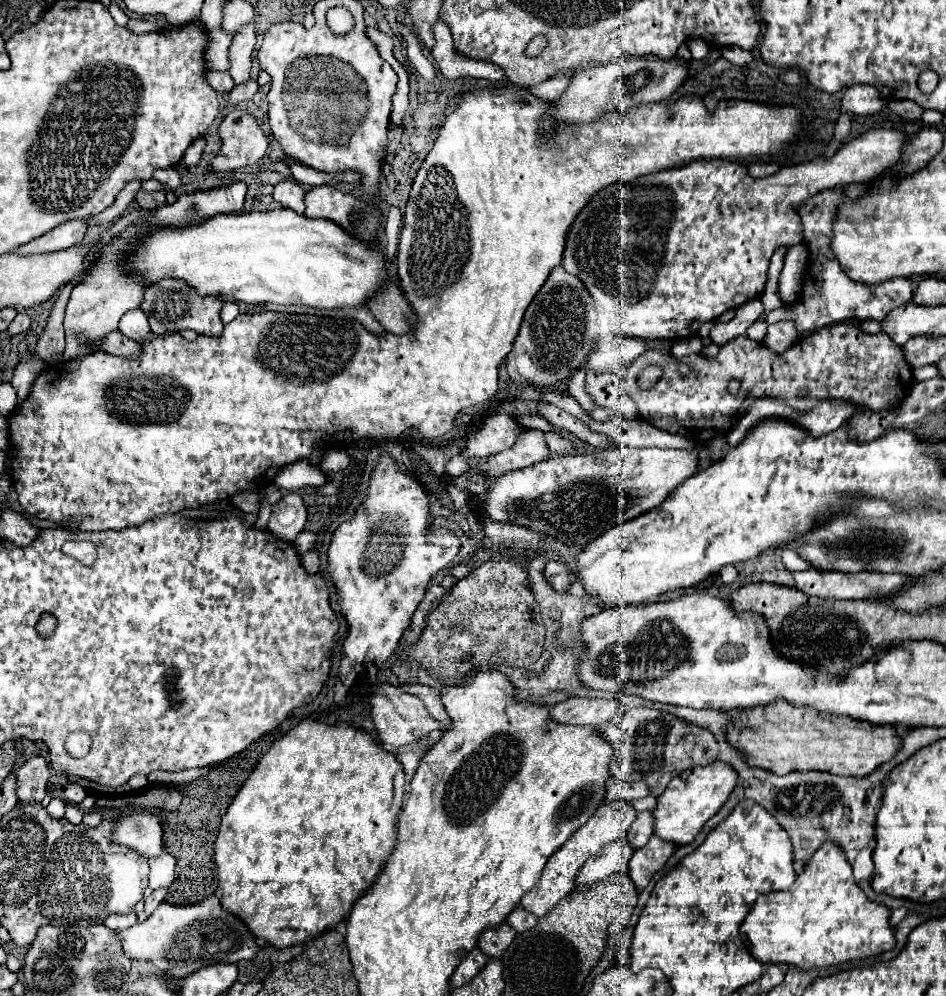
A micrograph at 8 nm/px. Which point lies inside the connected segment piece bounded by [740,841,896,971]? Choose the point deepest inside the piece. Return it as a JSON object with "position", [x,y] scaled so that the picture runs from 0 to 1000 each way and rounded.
{"position":[871,923]}

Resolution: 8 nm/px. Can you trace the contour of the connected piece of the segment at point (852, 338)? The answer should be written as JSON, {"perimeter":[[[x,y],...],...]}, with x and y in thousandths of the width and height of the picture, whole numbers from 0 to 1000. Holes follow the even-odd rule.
{"perimeter":[[[890,324],[890,326],[879,326],[873,330],[860,332],[858,336],[835,346],[835,350],[831,350],[831,354],[814,354],[814,350],[810,350],[810,346],[795,342],[793,338],[778,338],[778,340],[770,342],[767,346],[761,348],[761,354],[753,360],[744,358],[744,356],[727,356],[721,360],[715,360],[710,356],[689,350],[687,354],[681,354],[679,358],[674,358],[674,362],[670,362],[670,366],[666,366],[666,370],[660,377],[660,389],[662,389],[664,399],[672,405],[677,421],[689,425],[691,429],[696,429],[700,433],[717,435],[717,437],[723,437],[725,441],[738,445],[738,443],[751,443],[755,439],[767,437],[772,433],[772,429],[776,429],[776,425],[784,417],[789,417],[789,413],[793,411],[791,407],[803,399],[816,399],[816,401],[827,399],[837,411],[848,413],[848,415],[856,413],[860,409],[860,403],[865,403],[865,401],[899,403],[899,405],[920,411],[924,415],[943,411],[943,409],[951,407],[953,401],[960,397],[960,393],[964,389],[964,370],[956,360],[953,348],[945,346],[945,342],[941,342],[941,338],[937,338],[937,334],[920,336],[920,334],[905,330],[899,324]],[[689,364],[700,366],[702,377],[689,393],[677,393],[674,385],[672,385],[672,377],[683,366],[689,366]],[[719,366],[732,368],[732,374],[721,377],[717,372]],[[774,381],[782,383],[782,391],[778,397],[774,397],[770,393],[770,385]],[[848,389],[854,391],[854,399],[850,399],[852,403],[848,399],[844,399],[844,391],[848,391]]]}

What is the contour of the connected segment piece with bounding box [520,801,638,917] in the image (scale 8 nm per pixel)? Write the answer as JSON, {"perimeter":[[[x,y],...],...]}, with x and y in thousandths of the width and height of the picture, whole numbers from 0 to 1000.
{"perimeter":[[[645,804],[645,806],[634,808],[630,812],[630,816],[579,862],[579,866],[577,866],[577,870],[573,874],[571,885],[552,901],[550,909],[556,915],[564,917],[567,921],[577,919],[594,901],[598,901],[607,893],[607,881],[609,881],[611,872],[622,864],[622,860],[630,858],[638,848],[643,848],[643,846],[647,846],[651,842],[658,842],[664,836],[666,828],[670,826],[672,818],[674,816],[670,814],[670,810],[666,810],[660,804]]]}

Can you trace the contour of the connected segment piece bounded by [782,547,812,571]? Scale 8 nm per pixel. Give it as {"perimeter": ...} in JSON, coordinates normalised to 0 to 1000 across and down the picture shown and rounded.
{"perimeter":[[[831,549],[831,551],[829,551],[827,565],[829,565],[829,569],[831,569],[833,573],[852,573],[852,571],[856,571],[856,569],[858,569],[858,567],[856,567],[856,565],[852,565],[850,561],[846,561],[846,559],[844,559],[844,555],[841,555],[839,551],[835,551],[835,549]]]}

